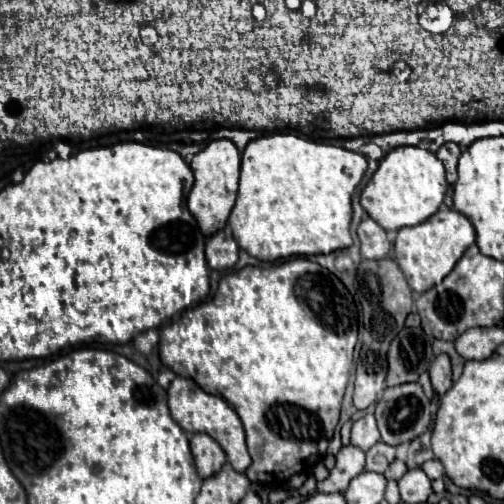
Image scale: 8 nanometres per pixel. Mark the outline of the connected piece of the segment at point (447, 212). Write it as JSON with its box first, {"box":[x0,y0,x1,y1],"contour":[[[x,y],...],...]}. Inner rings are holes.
{"box":[395,208,475,292],"contour":[[[441,208],[423,224],[401,228],[395,238],[395,262],[403,270],[407,284],[413,292],[427,292],[431,286],[439,284],[463,256],[463,252],[475,244],[475,228],[473,224],[451,208]]]}

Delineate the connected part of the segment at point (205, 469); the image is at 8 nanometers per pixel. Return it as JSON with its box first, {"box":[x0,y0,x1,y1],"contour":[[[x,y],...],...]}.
{"box":[189,432,227,478],"contour":[[[201,432],[191,434],[189,446],[191,446],[191,454],[195,458],[195,466],[201,478],[209,478],[215,472],[219,472],[227,460],[223,448],[209,434],[201,434]]]}

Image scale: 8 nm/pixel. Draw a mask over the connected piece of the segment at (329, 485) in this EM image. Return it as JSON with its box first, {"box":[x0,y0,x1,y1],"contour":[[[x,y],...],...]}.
{"box":[317,446,365,492],"contour":[[[343,446],[335,454],[335,466],[327,480],[317,482],[317,492],[343,492],[349,482],[363,472],[365,466],[365,452],[357,446]]]}

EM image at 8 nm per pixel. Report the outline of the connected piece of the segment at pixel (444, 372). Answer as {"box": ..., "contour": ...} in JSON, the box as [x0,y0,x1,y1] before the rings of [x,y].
{"box":[429,354,451,396],"contour":[[[439,354],[435,356],[431,368],[429,368],[429,376],[431,376],[431,384],[433,384],[433,390],[441,396],[445,394],[449,388],[451,388],[451,362],[449,362],[449,356],[447,354]]]}

